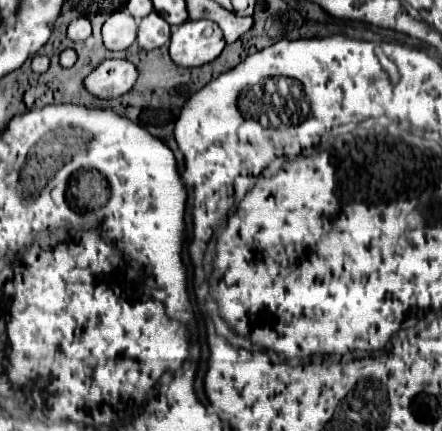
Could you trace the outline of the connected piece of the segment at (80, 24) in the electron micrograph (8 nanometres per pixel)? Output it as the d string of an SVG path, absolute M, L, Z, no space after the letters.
M84 16L76 18L76 20L70 22L70 26L68 26L68 38L74 40L74 42L86 40L90 34L92 34L92 24L90 24L90 20L84 18Z

